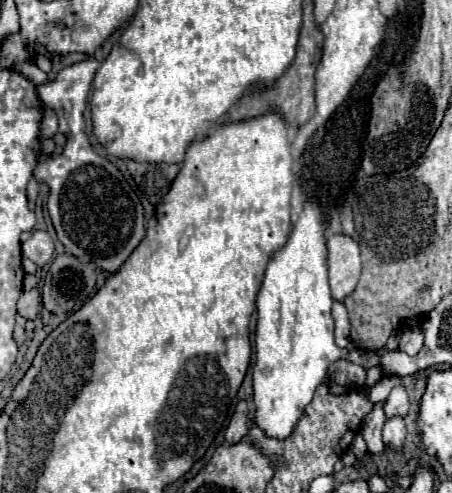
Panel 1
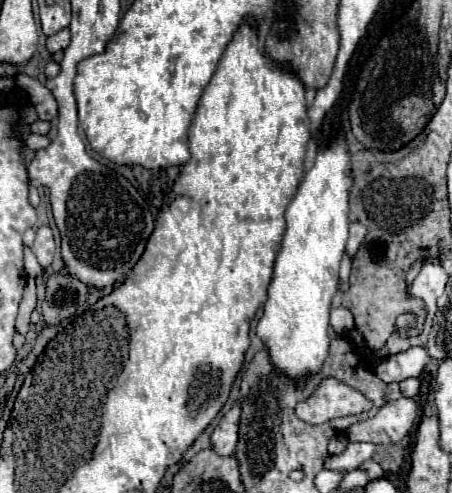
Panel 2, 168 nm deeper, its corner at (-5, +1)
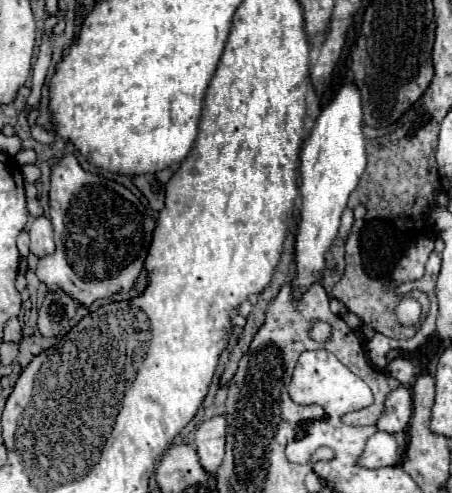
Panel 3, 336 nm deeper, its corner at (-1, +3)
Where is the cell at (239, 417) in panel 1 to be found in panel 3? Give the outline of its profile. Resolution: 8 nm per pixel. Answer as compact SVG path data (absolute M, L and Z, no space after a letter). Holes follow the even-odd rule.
M213 416L211 420L205 420L199 430L195 432L195 444L197 444L197 454L201 458L201 464L205 470L211 474L217 472L217 468L223 462L225 456L225 418L223 416Z

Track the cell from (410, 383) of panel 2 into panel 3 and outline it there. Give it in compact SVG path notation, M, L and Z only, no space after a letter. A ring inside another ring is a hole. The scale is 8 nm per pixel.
M395 358L395 360L391 360L385 372L387 372L389 376L397 378L401 384L411 384L413 378L415 378L413 364L411 364L407 358Z

